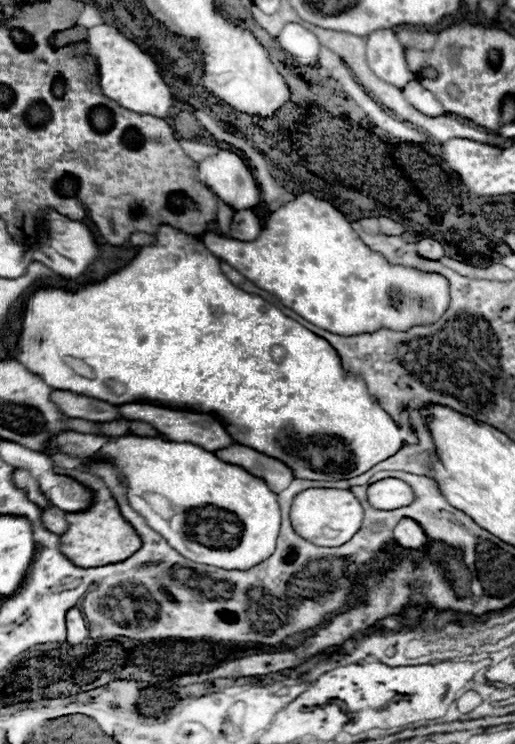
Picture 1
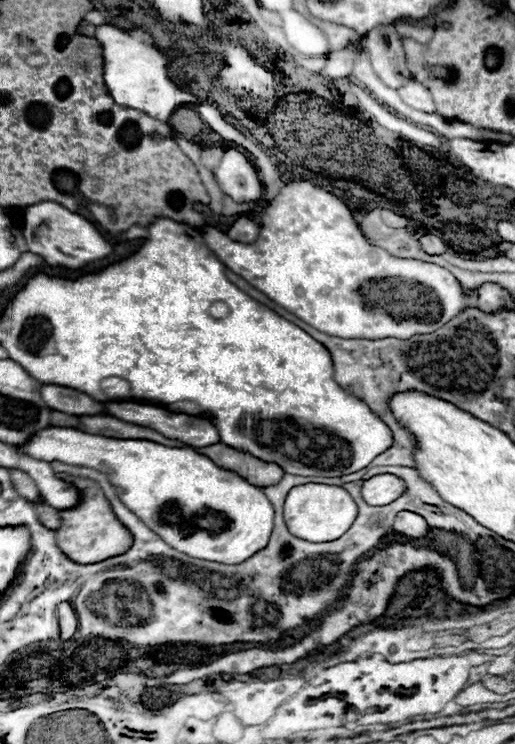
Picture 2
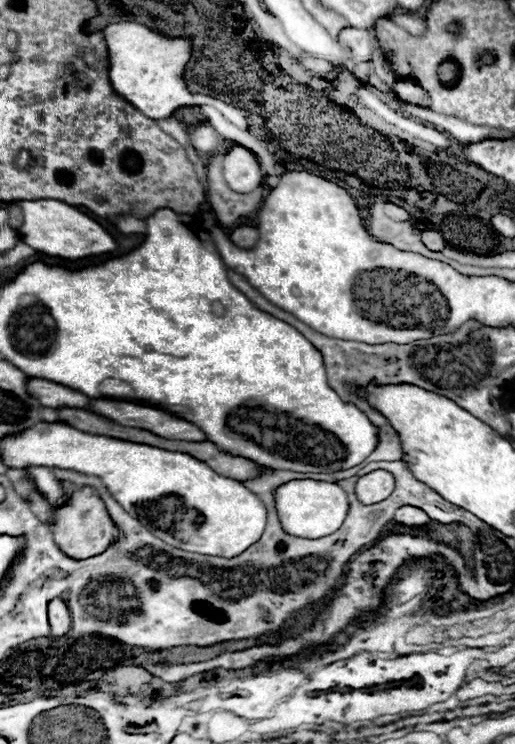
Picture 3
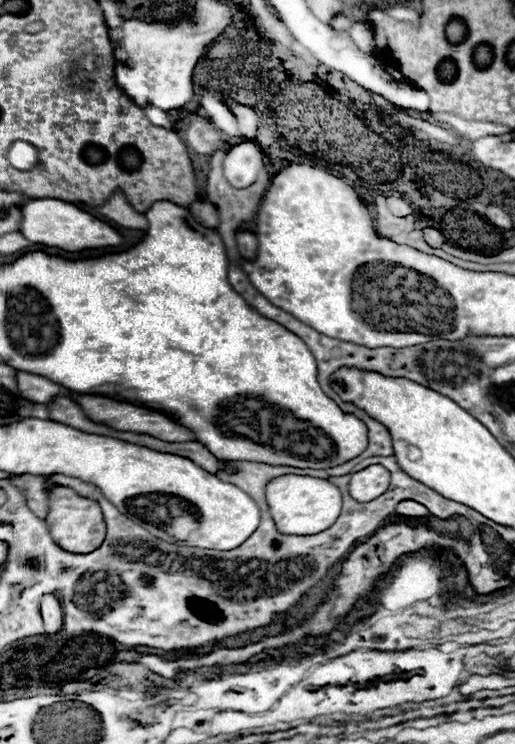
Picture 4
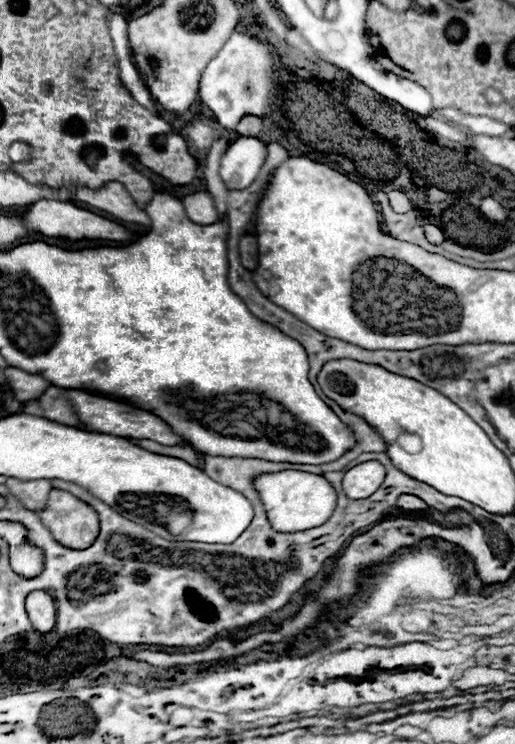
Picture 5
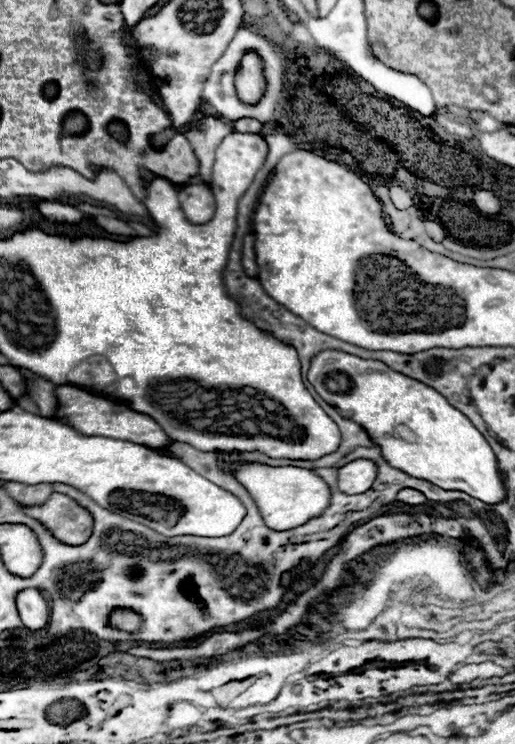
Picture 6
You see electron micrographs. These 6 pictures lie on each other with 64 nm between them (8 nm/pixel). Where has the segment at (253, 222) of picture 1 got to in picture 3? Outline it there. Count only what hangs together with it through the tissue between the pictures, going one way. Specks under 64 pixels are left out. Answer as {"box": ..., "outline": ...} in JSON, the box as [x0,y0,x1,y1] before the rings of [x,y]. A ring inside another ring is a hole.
{"box":[230,226,258,248],"outline":[[[240,226],[230,232],[230,240],[240,248],[254,248],[254,244],[258,240],[258,230],[250,228],[250,226]]]}

